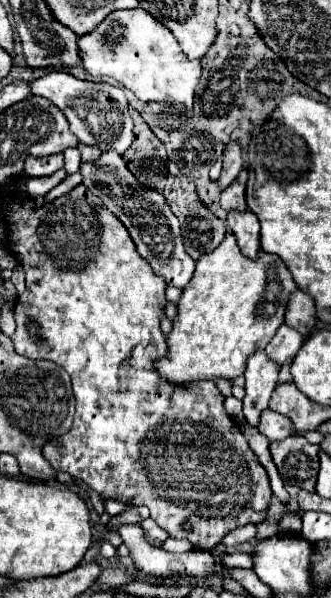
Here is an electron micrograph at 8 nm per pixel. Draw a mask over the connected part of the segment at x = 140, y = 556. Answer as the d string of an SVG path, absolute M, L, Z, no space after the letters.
M118 525L118 533L130 549L140 575L198 575L200 579L206 579L214 571L214 557L206 551L168 553L150 545L140 525Z

